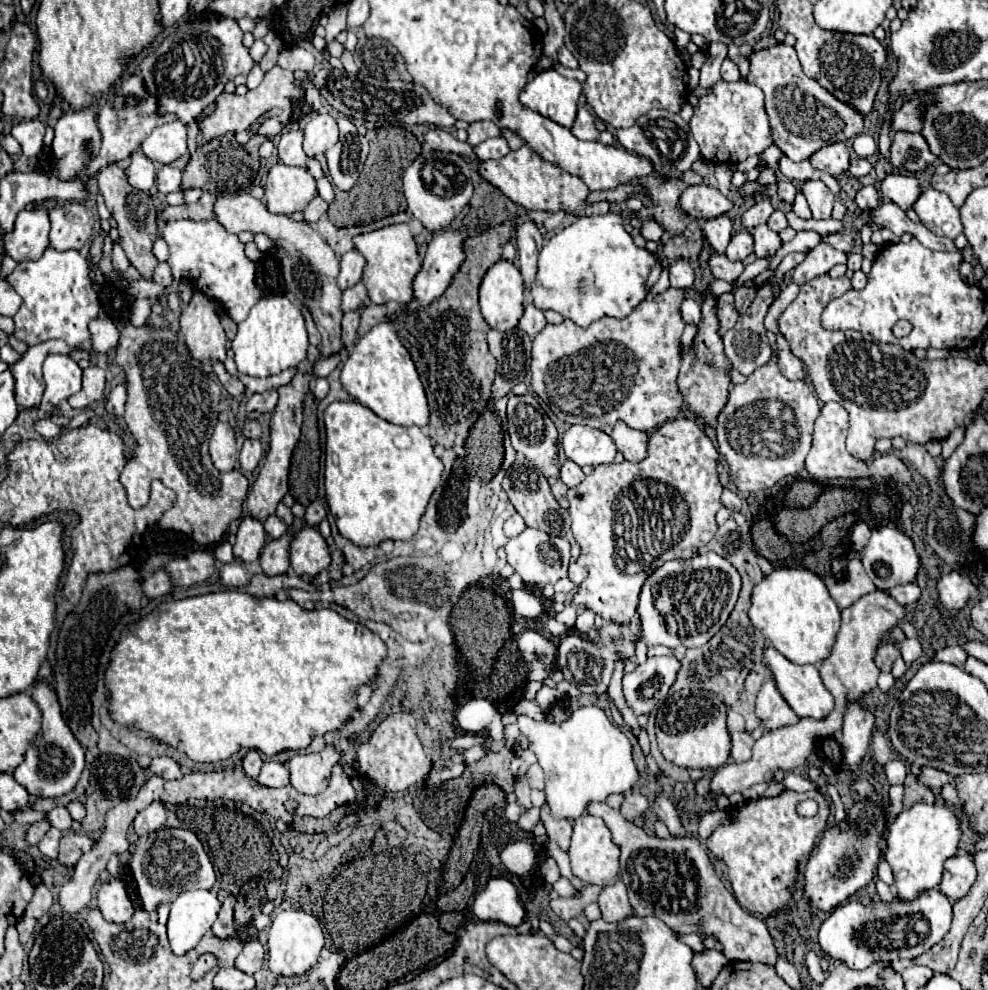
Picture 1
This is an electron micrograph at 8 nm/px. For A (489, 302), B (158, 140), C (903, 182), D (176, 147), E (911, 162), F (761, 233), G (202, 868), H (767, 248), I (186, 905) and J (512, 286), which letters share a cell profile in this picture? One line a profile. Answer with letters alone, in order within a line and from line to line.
A J
B D
C
E
F H
G
I

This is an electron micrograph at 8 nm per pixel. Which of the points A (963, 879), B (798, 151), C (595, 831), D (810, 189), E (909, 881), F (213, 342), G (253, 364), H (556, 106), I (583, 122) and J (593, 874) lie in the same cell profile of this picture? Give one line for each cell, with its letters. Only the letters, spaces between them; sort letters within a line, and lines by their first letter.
A
B
C J
D
E
F
G
H
I

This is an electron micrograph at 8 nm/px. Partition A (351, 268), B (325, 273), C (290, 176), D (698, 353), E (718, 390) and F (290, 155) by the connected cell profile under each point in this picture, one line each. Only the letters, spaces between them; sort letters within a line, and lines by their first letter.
A
B
C
D E
F

